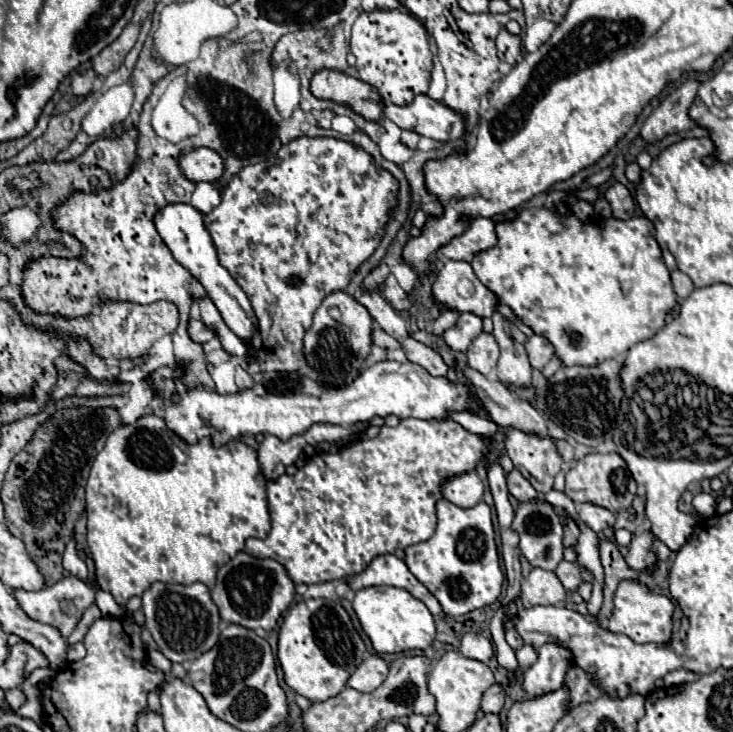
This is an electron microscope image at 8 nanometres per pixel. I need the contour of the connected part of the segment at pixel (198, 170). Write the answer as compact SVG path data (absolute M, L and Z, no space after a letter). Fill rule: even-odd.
M199 147L199 149L185 153L179 159L179 167L185 173L185 177L193 183L199 183L199 181L215 183L223 175L221 157L207 147Z

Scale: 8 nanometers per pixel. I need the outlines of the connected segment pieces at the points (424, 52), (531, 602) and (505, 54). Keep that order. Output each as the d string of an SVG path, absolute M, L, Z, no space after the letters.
M399 9L361 11L351 31L351 53L355 57L359 77L373 85L385 103L409 105L415 95L427 93L433 55L429 49L427 29L411 13L403 13Z
M533 569L521 583L521 603L525 609L537 605L557 605L565 599L565 589L553 571Z
M505 29L497 37L497 55L501 61L515 65L517 57L521 55L521 39L515 35L509 35Z

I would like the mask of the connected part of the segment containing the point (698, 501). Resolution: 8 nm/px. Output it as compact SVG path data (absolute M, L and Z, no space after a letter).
M699 493L699 495L695 495L695 499L693 499L693 507L695 507L695 511L699 511L703 517L711 517L711 515L715 513L715 499L713 499L713 495Z

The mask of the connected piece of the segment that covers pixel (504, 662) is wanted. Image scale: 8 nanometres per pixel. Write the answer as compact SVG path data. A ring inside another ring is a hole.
M499 609L493 619L491 619L491 635L493 635L493 643L495 643L495 649L497 649L497 661L501 667L505 667L507 671L517 671L519 669L519 663L517 663L517 657L515 657L515 651L507 645L505 641L505 635L503 635L503 627L501 627L501 617L503 617L503 611Z

